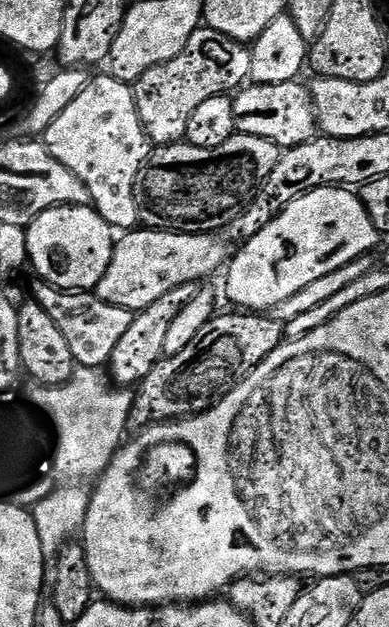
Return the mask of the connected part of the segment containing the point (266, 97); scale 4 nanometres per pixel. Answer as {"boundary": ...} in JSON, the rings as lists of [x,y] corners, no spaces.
{"boundary":[[[300,81],[282,85],[258,83],[237,90],[232,99],[237,132],[266,137],[266,141],[274,141],[281,149],[306,145],[311,139],[317,138],[318,124],[312,92],[302,84]]]}

